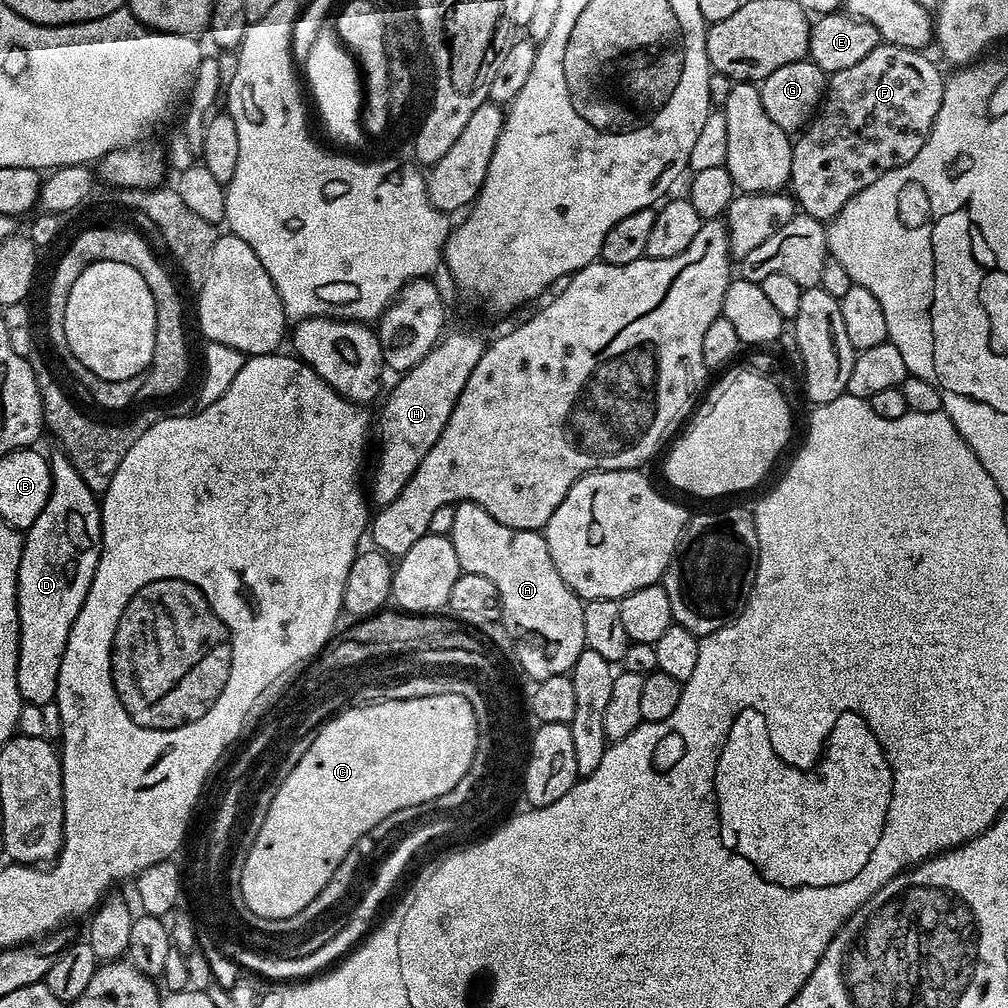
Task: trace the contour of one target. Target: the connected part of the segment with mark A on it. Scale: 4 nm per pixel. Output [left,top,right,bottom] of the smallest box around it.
[450,503,586,682]

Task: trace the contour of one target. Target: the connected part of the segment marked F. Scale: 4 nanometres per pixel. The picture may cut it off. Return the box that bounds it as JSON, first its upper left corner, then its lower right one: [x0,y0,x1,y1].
[790,42,946,222]

